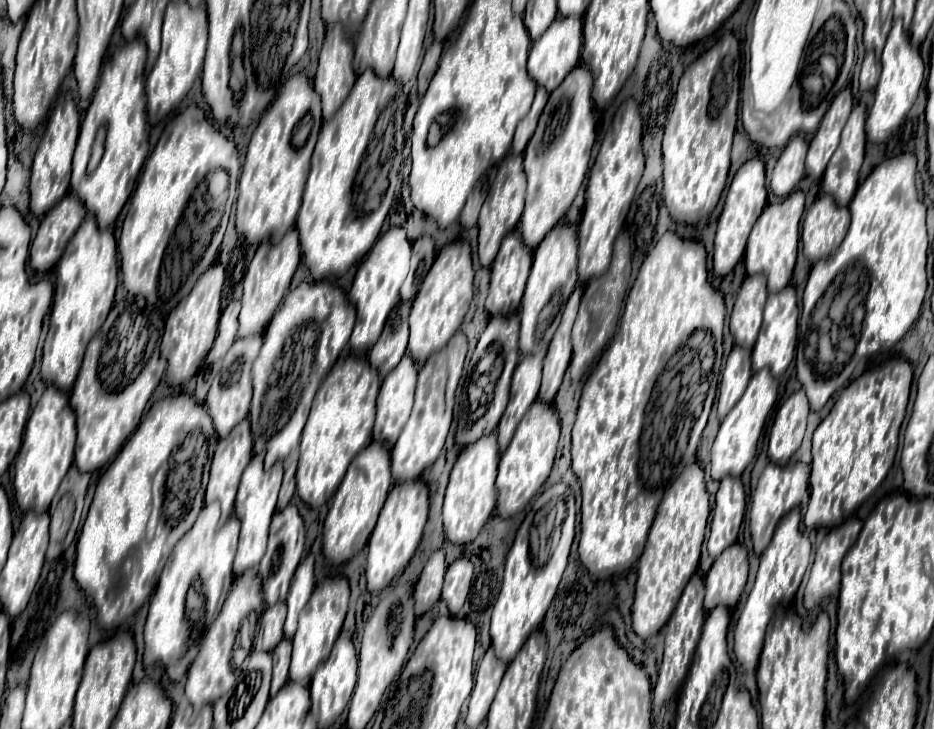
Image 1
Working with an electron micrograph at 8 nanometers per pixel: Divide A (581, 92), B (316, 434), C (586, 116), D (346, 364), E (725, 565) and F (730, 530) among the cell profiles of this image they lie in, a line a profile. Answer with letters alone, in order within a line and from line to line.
A C
B D
E
F

